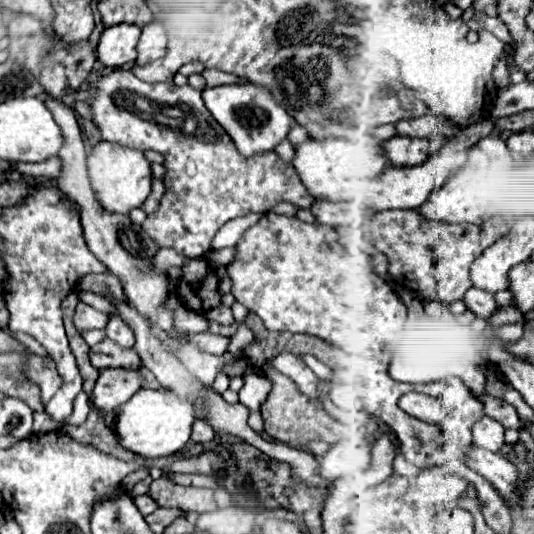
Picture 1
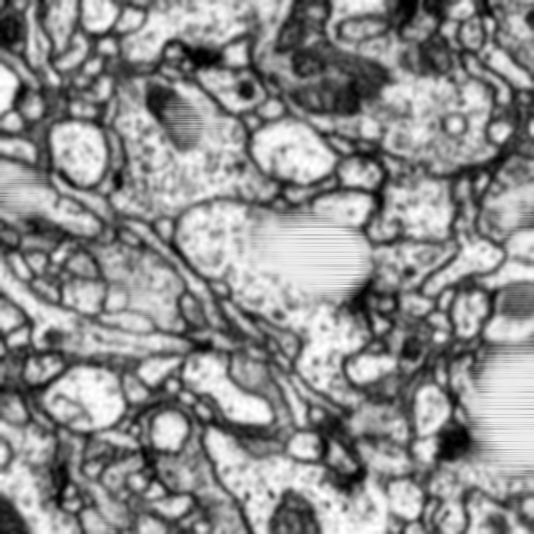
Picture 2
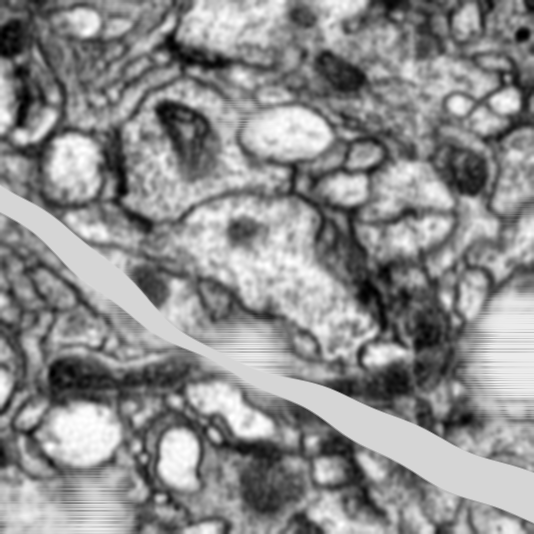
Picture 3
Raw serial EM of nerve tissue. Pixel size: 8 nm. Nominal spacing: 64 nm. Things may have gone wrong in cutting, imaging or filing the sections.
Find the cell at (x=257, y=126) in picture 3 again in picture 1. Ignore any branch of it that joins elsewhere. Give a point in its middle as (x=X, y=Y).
(x=337, y=171)

